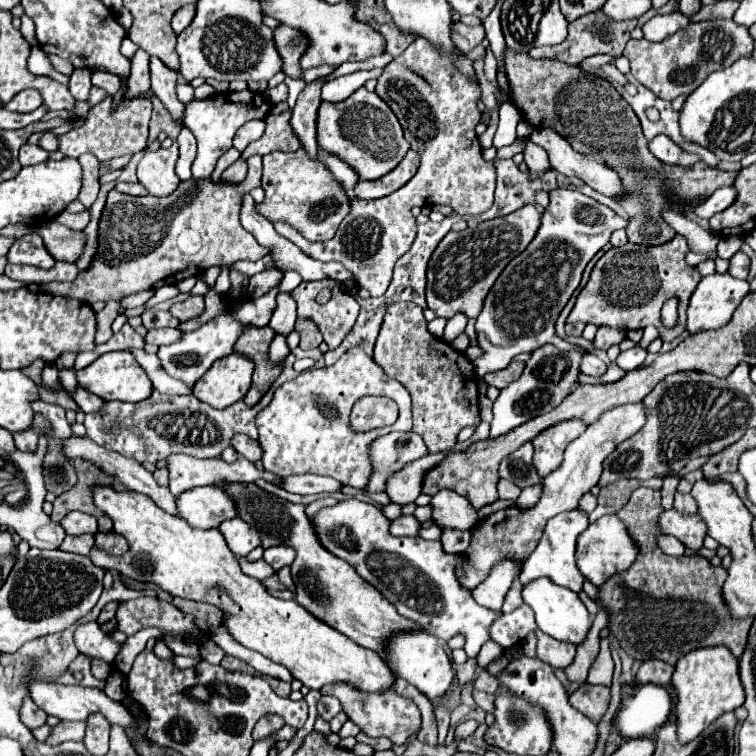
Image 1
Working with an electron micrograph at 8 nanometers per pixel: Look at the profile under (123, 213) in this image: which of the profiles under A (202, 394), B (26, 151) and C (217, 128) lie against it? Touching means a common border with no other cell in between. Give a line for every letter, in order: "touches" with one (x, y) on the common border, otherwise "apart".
A: apart
B: apart
C: touches (199, 179)

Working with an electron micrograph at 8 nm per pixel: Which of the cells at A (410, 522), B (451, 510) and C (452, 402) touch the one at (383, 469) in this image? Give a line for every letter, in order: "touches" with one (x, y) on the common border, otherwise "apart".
A: apart
B: apart
C: touches (422, 438)

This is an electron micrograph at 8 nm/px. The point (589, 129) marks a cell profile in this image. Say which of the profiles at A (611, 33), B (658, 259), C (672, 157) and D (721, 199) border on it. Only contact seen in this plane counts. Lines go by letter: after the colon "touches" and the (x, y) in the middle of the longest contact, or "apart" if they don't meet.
A: touches (565, 62)
B: touches (652, 245)
C: touches (666, 163)
D: touches (718, 189)

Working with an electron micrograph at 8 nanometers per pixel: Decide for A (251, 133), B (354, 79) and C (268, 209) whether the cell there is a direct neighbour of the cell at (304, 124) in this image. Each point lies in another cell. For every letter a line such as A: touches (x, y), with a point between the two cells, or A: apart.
A: apart
B: touches (320, 91)
C: touches (307, 153)

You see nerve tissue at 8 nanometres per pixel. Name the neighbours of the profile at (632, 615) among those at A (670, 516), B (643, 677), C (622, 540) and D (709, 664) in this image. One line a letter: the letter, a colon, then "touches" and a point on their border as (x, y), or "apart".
A: touches (658, 522)
B: touches (657, 659)
C: touches (635, 545)
D: touches (708, 647)

